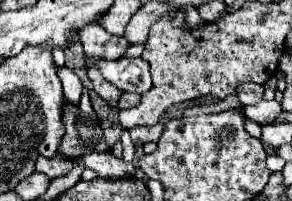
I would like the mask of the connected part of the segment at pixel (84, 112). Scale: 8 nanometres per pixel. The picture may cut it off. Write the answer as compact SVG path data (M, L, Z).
M83 89L79 105L63 101L63 125L65 135L59 143L57 153L63 157L81 157L95 151L107 151L101 123L91 107L89 91Z

